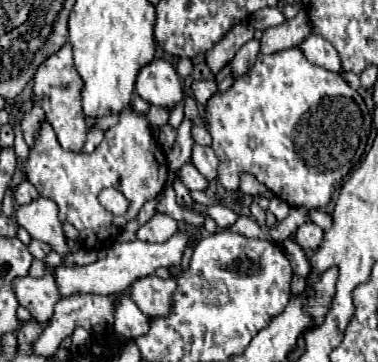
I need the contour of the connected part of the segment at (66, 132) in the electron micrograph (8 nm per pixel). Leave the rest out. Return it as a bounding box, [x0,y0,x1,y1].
[34,45,88,151]

